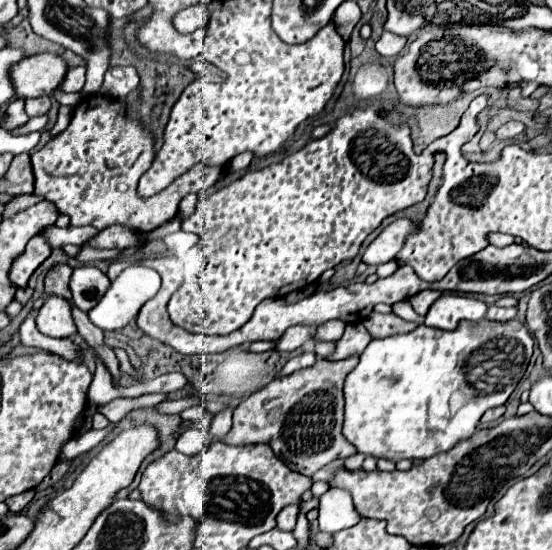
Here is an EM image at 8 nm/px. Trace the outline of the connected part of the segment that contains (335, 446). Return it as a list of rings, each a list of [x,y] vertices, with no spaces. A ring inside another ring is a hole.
[[[346,357],[342,361],[318,359],[314,367],[300,369],[288,377],[274,379],[264,389],[242,399],[234,409],[234,425],[226,435],[228,445],[256,445],[266,443],[272,447],[292,471],[306,477],[314,475],[334,459],[346,459],[356,449],[342,437],[344,421],[344,379],[356,367],[358,357]]]

